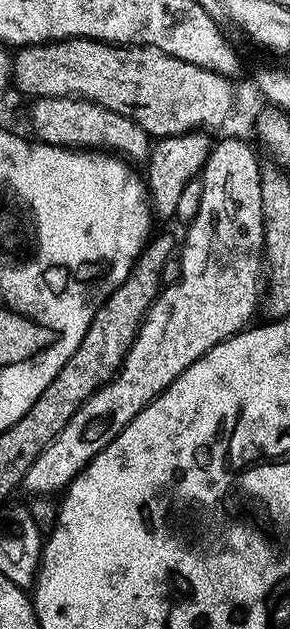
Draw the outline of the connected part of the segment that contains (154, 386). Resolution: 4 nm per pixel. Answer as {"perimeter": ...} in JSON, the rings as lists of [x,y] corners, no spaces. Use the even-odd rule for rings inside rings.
{"perimeter":[[[224,139],[221,141],[221,143],[217,142],[215,146],[213,146],[212,152],[208,154],[208,160],[206,161],[206,165],[204,166],[204,170],[202,172],[201,205],[198,207],[197,215],[192,219],[191,222],[187,224],[186,229],[188,229],[188,232],[185,233],[184,239],[182,235],[182,242],[179,244],[178,247],[178,259],[180,257],[180,276],[178,276],[177,279],[174,280],[173,283],[170,284],[169,287],[166,288],[165,291],[162,292],[160,296],[157,294],[155,298],[153,298],[152,305],[151,307],[148,308],[147,313],[144,314],[144,320],[142,320],[142,322],[140,323],[140,328],[138,329],[138,333],[134,337],[134,341],[130,345],[130,349],[128,350],[128,352],[124,354],[124,362],[120,364],[119,371],[117,371],[116,374],[113,375],[110,382],[100,386],[100,388],[97,389],[96,392],[93,395],[91,395],[91,397],[89,397],[89,399],[86,402],[84,402],[84,404],[82,404],[81,407],[78,408],[75,413],[72,414],[72,420],[68,422],[68,424],[66,424],[62,428],[62,430],[56,436],[54,436],[53,439],[51,439],[51,441],[48,443],[48,446],[45,447],[44,452],[40,454],[38,458],[32,462],[32,464],[30,465],[30,469],[26,472],[22,480],[23,490],[26,489],[28,491],[33,491],[31,494],[36,497],[48,497],[51,496],[53,493],[56,493],[52,491],[57,491],[57,493],[63,492],[65,488],[67,488],[68,484],[71,483],[74,476],[76,476],[76,474],[78,474],[78,472],[80,472],[81,469],[85,465],[87,465],[87,463],[90,462],[90,460],[92,460],[95,457],[95,455],[98,454],[99,451],[101,451],[102,449],[106,449],[106,445],[110,445],[110,441],[114,441],[114,437],[118,437],[118,433],[122,433],[122,429],[125,427],[125,425],[127,425],[127,423],[129,423],[137,415],[137,413],[143,409],[143,407],[147,403],[153,403],[153,401],[155,401],[156,398],[158,398],[158,396],[160,396],[160,394],[163,391],[165,391],[165,389],[167,389],[167,387],[170,386],[171,383],[173,383],[173,381],[176,380],[176,378],[178,378],[179,375],[181,375],[184,372],[184,370],[186,370],[190,365],[194,365],[194,361],[198,361],[203,355],[205,355],[205,353],[208,352],[208,350],[211,349],[211,347],[213,347],[214,345],[218,345],[220,342],[223,341],[223,339],[229,339],[230,336],[237,335],[239,331],[245,330],[245,328],[247,328],[249,324],[253,322],[252,314],[254,314],[255,311],[257,314],[258,308],[261,306],[262,303],[262,280],[265,278],[266,275],[266,268],[264,265],[264,214],[262,213],[262,181],[260,180],[261,166],[262,166],[261,160],[260,161],[256,160],[255,151],[252,149],[251,145],[248,144],[247,141],[244,139]]]}

